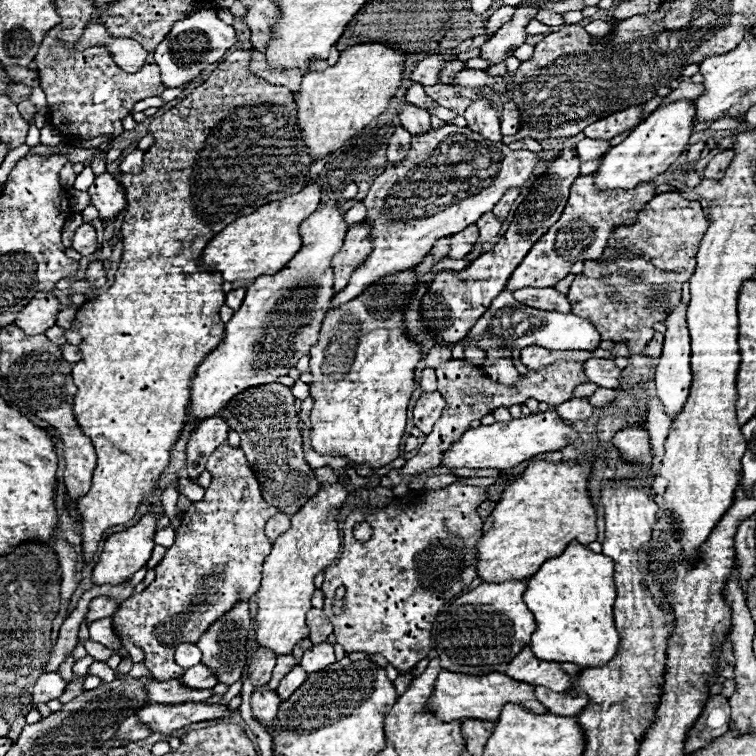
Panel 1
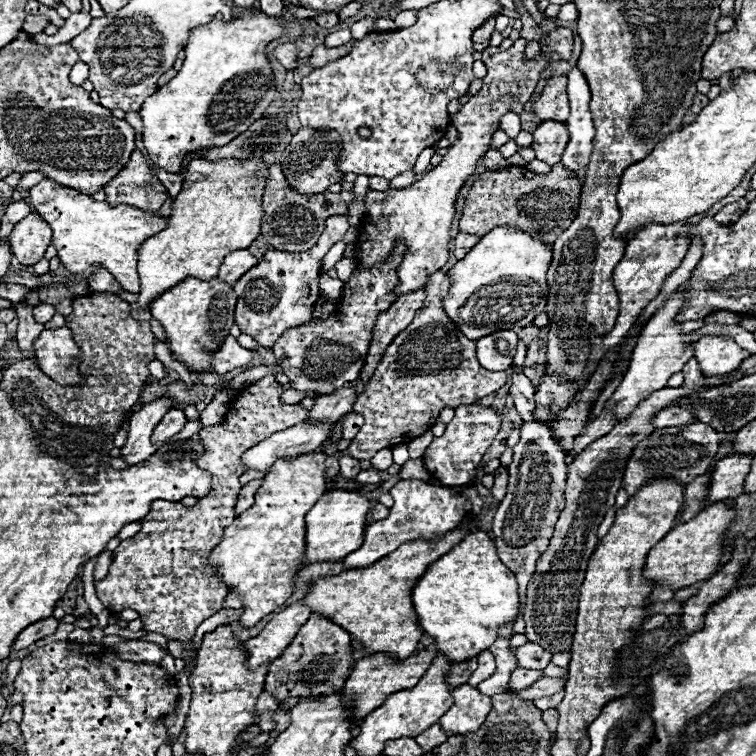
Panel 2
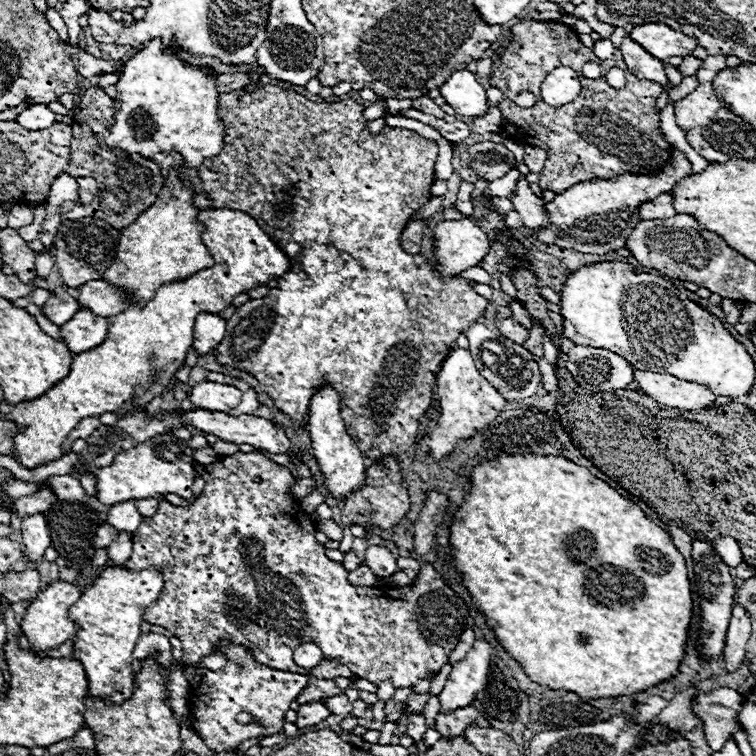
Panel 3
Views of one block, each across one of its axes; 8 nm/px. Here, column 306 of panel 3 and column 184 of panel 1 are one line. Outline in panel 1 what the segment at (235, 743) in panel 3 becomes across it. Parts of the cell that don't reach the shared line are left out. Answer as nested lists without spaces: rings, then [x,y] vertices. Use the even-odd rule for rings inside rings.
[[[202,662],[188,668],[182,676],[182,682],[184,686],[188,688],[196,688],[196,690],[202,690],[202,688],[214,688],[218,684],[218,678],[214,676],[214,672],[210,672],[210,668],[206,668]]]

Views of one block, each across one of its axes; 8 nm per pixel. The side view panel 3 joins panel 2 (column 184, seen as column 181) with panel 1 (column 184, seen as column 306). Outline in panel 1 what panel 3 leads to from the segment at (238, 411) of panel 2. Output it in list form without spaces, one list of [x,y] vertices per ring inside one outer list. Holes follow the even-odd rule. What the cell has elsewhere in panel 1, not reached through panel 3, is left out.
[[[220,444],[208,458],[206,470],[212,474],[212,484],[204,498],[200,502],[192,502],[190,510],[184,512],[182,526],[176,530],[174,546],[166,550],[164,560],[156,566],[156,580],[142,594],[130,596],[112,616],[114,632],[118,636],[128,636],[134,646],[144,650],[144,664],[156,680],[180,678],[184,674],[184,670],[174,662],[174,648],[182,642],[196,644],[214,620],[228,612],[238,600],[250,598],[260,586],[262,562],[272,550],[272,544],[264,536],[264,524],[278,510],[262,500],[260,486],[254,472],[248,468],[242,448]],[[200,578],[204,578],[202,586],[198,586]]]

